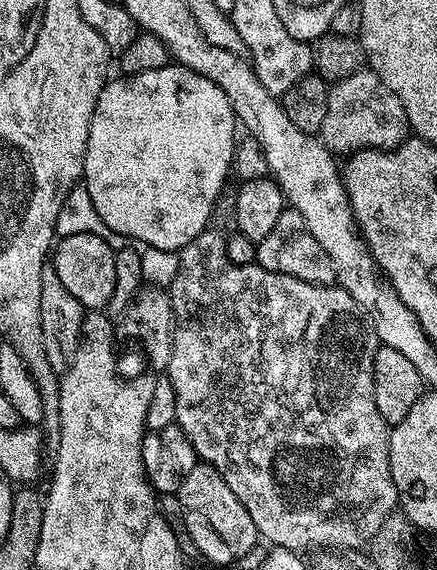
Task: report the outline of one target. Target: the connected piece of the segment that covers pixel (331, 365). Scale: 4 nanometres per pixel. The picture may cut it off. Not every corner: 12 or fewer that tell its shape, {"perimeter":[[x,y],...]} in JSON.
{"perimeter":[[178,253],[176,425],[270,547],[399,506],[342,286]]}

